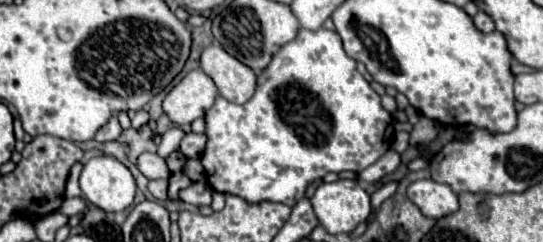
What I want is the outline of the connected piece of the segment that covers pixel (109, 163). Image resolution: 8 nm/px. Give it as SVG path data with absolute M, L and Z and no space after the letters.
M98 156L84 164L80 188L84 198L104 212L126 210L132 206L136 194L136 182L130 170L110 156Z

